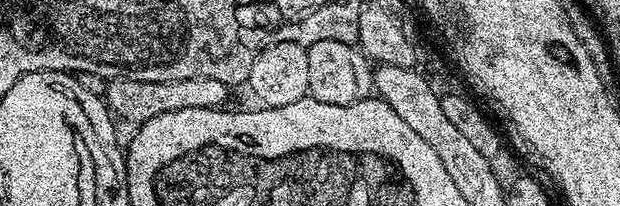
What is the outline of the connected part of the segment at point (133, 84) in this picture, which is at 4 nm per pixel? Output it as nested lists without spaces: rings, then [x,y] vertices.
[[[115,78],[108,83],[103,93],[103,101],[118,119],[132,124],[140,124],[155,116],[163,116],[163,112],[179,112],[179,108],[211,108],[224,107],[231,94],[231,88],[219,80],[206,78],[188,78],[187,80],[131,80]]]

